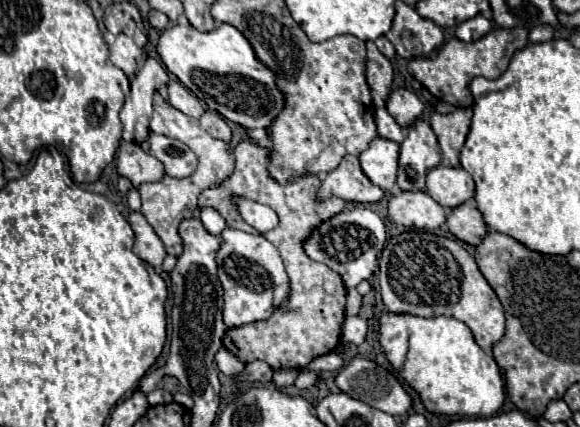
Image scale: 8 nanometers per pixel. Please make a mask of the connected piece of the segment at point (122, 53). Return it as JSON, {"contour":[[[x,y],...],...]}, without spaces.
{"contour":[[[117,35],[117,41],[109,47],[109,59],[115,67],[119,67],[127,77],[135,75],[143,61],[143,51],[133,43],[131,37],[127,35]]]}

